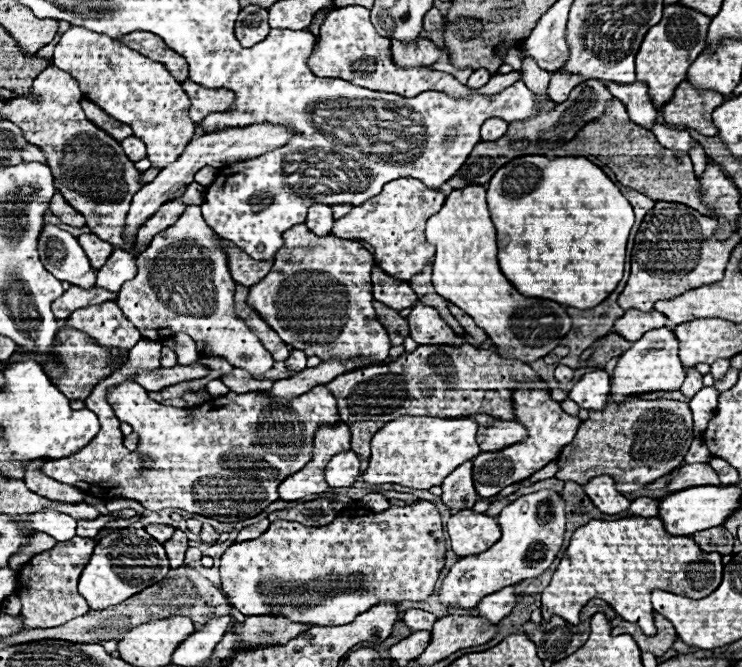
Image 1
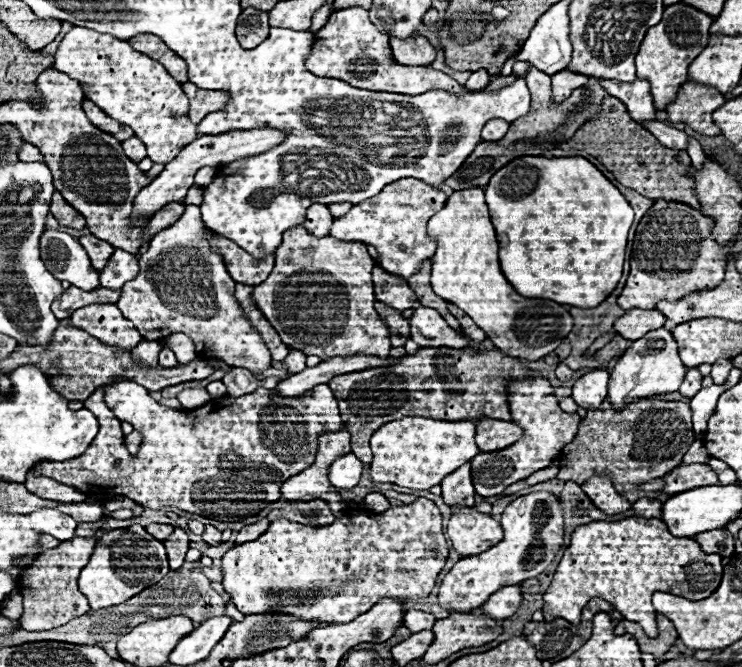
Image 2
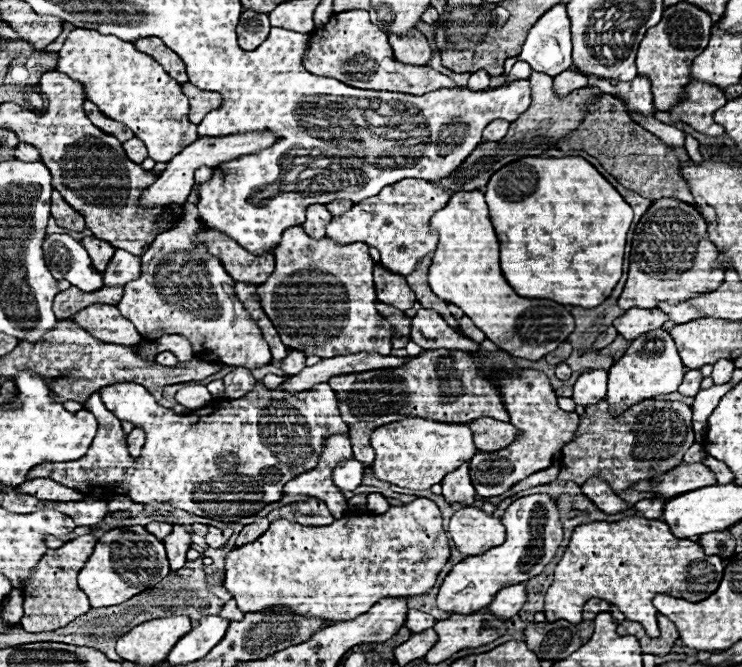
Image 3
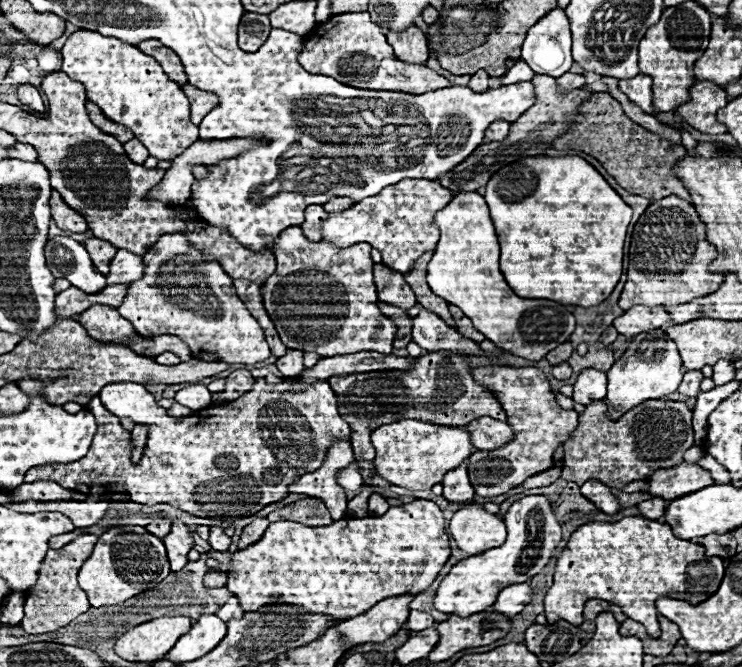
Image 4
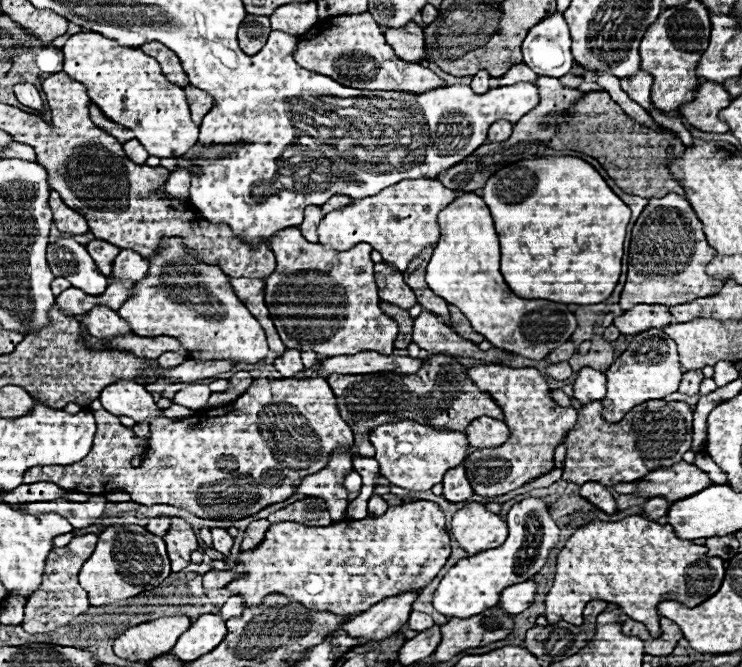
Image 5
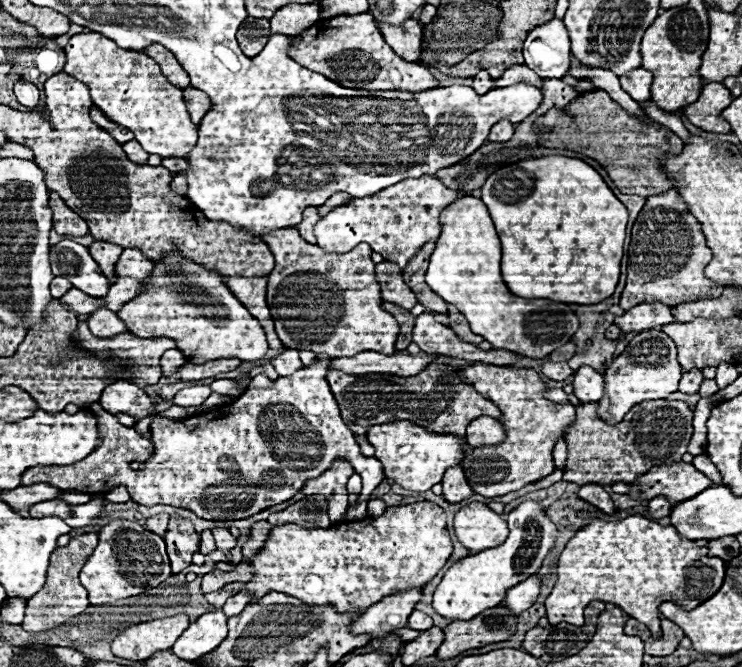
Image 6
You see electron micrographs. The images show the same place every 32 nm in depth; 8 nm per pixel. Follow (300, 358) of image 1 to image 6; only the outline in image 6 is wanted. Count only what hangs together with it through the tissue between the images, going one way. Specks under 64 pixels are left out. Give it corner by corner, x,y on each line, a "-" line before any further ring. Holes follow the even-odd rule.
286,348
284,352
280,352
276,358
272,358
272,366
278,372
278,376
288,376
296,370
300,370
302,362
298,358
298,352
292,348

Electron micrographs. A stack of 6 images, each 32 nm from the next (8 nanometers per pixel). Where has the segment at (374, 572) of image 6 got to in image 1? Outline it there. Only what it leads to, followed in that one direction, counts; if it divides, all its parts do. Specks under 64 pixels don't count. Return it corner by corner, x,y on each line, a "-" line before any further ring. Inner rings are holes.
418,500
414,504
408,506
390,506
384,512
366,512
362,516
338,516
334,522
326,524
326,526
304,526
298,522
288,522
288,520
278,520
272,522
270,528
256,540
248,540
248,542
236,542
232,544
220,558
220,576
222,576
222,590
228,596
228,602
238,608
244,616
252,616
252,614
284,614
286,618
292,618
292,622
308,622
308,624
316,624
316,626
338,626
344,622
352,622
352,618
356,618
358,614
362,614
364,610
370,610
372,606
376,606
378,602
384,600
392,600
392,602
404,602
400,598
408,598
412,602
420,602
426,600
432,590
434,584
438,580
440,570
444,568
444,558
446,558
446,542
444,542
444,532
442,532
442,520
440,520
440,512
436,510
436,506
428,500

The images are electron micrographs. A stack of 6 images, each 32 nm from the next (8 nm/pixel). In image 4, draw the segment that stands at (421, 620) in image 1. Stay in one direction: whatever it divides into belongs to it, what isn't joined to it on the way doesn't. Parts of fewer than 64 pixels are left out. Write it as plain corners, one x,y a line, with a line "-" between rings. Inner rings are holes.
410,610
410,618
406,622
406,628
412,632
420,632
426,630
428,626
434,626
434,618
426,612
418,612
418,610

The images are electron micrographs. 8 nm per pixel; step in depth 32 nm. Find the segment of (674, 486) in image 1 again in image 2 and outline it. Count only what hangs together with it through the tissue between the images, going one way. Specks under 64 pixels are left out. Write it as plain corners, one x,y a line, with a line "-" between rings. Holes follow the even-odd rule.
680,464
676,470
668,472
664,476
662,492
666,496
680,494
684,490
692,490
696,486
712,486
712,482
718,482
716,472
706,464

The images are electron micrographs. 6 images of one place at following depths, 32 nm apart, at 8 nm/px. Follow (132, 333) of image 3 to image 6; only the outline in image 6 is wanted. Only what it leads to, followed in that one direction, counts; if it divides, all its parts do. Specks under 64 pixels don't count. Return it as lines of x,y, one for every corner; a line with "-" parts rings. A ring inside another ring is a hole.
100,308
94,314
90,314
90,318
86,320
92,334
100,336
100,338
112,338
116,334
124,334
124,322
120,322
120,318
116,318
114,312
110,312
108,308

